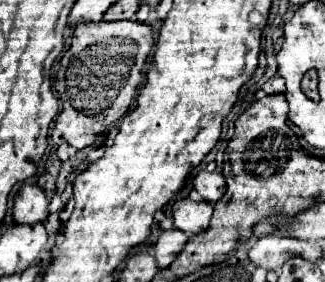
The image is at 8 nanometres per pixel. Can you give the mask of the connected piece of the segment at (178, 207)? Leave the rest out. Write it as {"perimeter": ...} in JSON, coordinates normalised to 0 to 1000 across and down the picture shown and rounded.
{"perimeter":[[[588,702],[545,709],[532,723],[532,780],[538,809],[575,823],[575,830],[606,830],[643,809],[643,780],[655,759],[655,723],[649,716],[600,716]]]}

